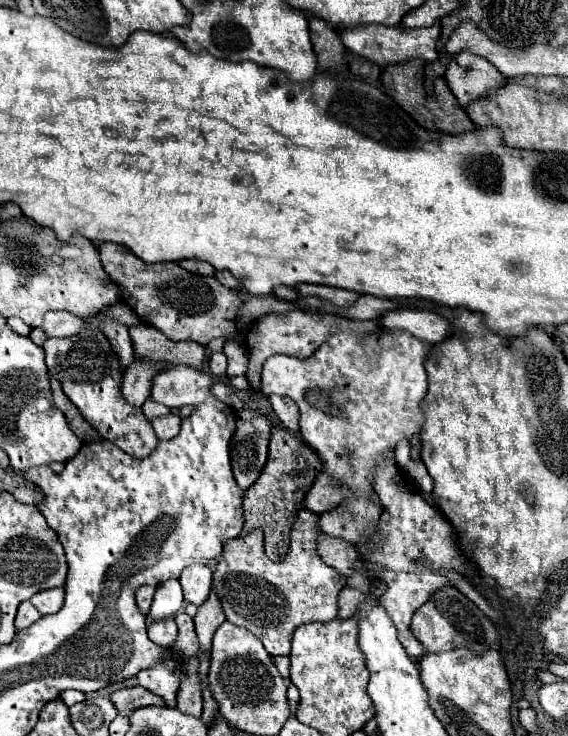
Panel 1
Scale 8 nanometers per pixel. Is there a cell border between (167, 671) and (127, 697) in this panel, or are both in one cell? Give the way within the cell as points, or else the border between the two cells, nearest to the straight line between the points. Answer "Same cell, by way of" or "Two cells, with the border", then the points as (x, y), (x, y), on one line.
Two cells, with the border (138, 685), (148, 690), (148, 692), (152, 692), (152, 694), (155, 694), (156, 696), (163, 698), (165, 705)

